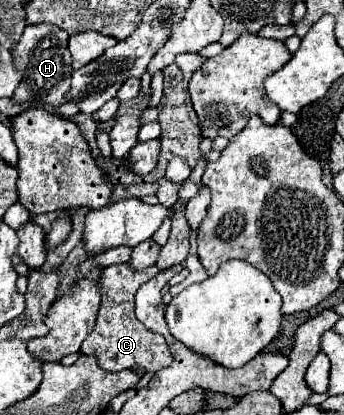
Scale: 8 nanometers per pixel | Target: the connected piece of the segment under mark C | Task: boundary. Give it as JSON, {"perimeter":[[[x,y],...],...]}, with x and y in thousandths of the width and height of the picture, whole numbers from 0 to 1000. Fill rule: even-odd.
{"perimeter":[[[369,634],[317,639],[299,648],[299,663],[294,663],[299,720],[294,720],[294,740],[288,740],[288,759],[282,759],[282,783],[270,793],[270,807],[259,807],[259,817],[241,822],[235,851],[276,855],[288,880],[305,894],[404,889],[404,894],[456,899],[462,889],[485,884],[503,870],[503,855],[497,855],[474,807],[456,807],[456,802],[422,793],[422,783],[410,773],[398,773],[398,764],[387,754],[398,696],[422,677],[445,672],[456,658],[462,658],[462,648],[451,639],[410,648],[410,653],[387,653]]]}

